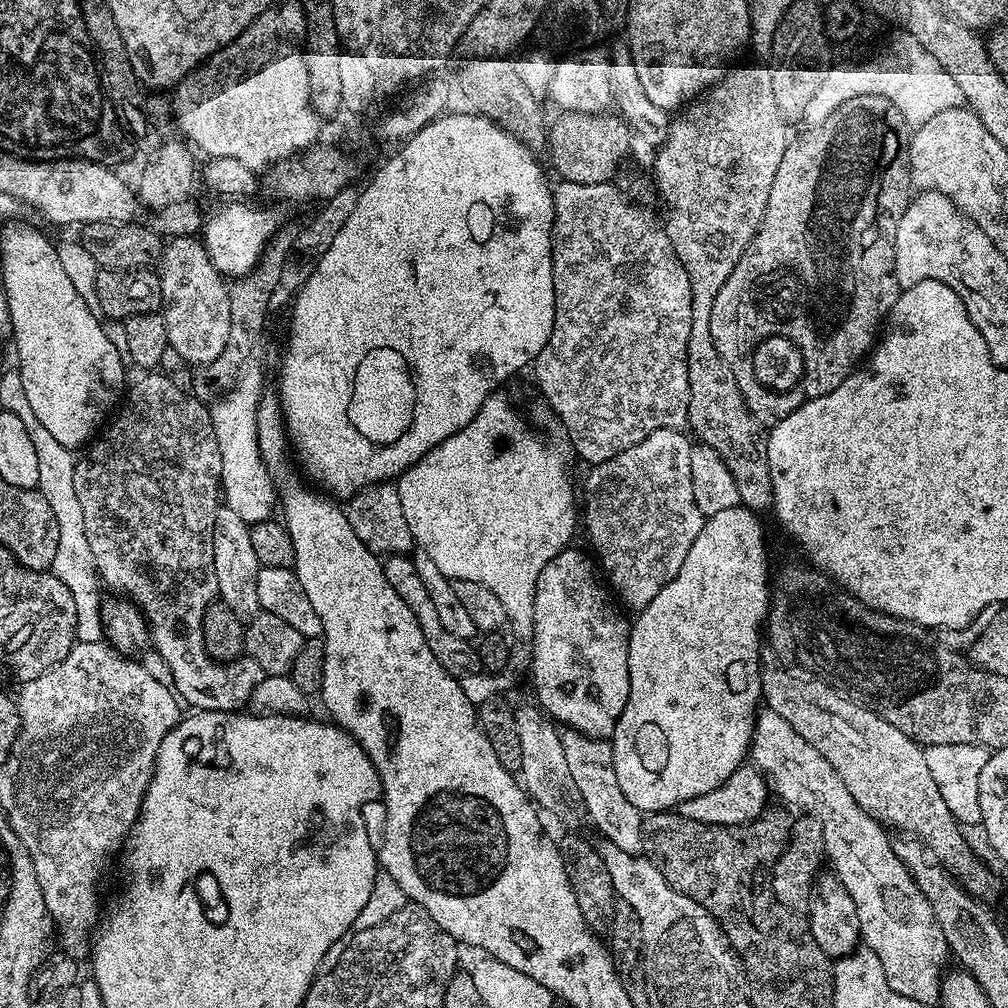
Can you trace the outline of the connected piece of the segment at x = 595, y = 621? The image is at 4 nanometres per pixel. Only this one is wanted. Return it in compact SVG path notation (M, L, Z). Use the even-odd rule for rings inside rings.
M576 546L564 548L550 562L546 562L542 574L538 574L530 641L530 677L532 676L532 684L536 687L535 703L553 721L561 720L561 725L575 728L577 732L582 732L585 736L608 740L618 726L618 718L630 694L630 670L628 669L630 624L627 619L624 621L616 613L617 605L610 599L605 585L603 583L600 585L596 581L596 576L592 573L593 561L589 553L585 552L579 552Z

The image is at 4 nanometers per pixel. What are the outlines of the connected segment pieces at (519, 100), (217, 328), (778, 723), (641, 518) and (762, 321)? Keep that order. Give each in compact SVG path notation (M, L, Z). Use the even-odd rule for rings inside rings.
M471 57L458 74L458 90L464 100L463 107L476 116L485 117L494 121L500 128L512 134L516 139L530 149L533 154L543 153L547 149L548 122L544 120L544 114L540 108L539 99L532 96L517 73L515 73L512 60L507 57Z
M173 236L163 245L158 275L169 349L191 366L214 362L230 338L232 325L232 294L225 277L212 265L210 254L196 236Z
M764 710L757 715L752 729L750 760L768 781L771 791L775 795L777 792L785 800L781 800L785 805L793 809L800 808L796 810L822 822L827 863L832 863L831 871L842 882L842 886L846 886L846 894L854 898L854 910L858 910L860 939L869 950L878 954L878 962L882 962L882 970L886 970L886 982L890 990L898 990L898 994L914 998L925 1006L932 1006L934 1002L936 1004L941 999L942 977L946 972L944 963L950 960L948 942L926 894L918 890L910 870L906 870L906 866L900 861L893 848L893 841L888 840L889 833L884 825L866 814L866 810L862 810L858 802L854 802L850 790L846 790L846 782L842 782L834 766L830 766L830 762L826 762L826 758L822 758L822 754L818 754L818 750L814 750L814 746L810 746L810 742L806 742L806 738L802 738L802 734L798 734L798 730L794 730L794 726L790 726L790 722L786 722L786 718L779 714Z
M663 428L662 430L654 430L654 434L650 434L646 438L642 438L642 442L638 442L634 446L630 446L630 450L622 450L622 454L618 454L617 456L615 456L614 458L610 458L606 462L602 462L601 464L589 467L587 469L588 477L586 477L584 480L584 504L582 500L582 528L583 531L584 528L586 531L588 531L588 540L590 543L592 543L593 548L591 548L591 551L594 553L594 556L594 551L596 551L597 557L595 556L595 559L598 561L598 564L598 559L600 559L600 564L602 567L604 567L605 574L608 575L609 581L607 580L607 583L610 585L610 588L610 583L612 583L613 589L611 588L611 591L614 593L614 596L614 591L616 591L617 597L615 596L615 599L619 601L621 605L623 605L622 603L624 603L625 606L628 607L630 611L632 611L632 614L639 614L639 612L641 612L643 608L645 608L646 606L650 606L650 602L654 602L655 596L657 596L658 593L661 592L662 586L666 586L667 584L669 584L669 582L672 581L673 578L678 574L678 570L682 570L682 562L686 562L686 554L688 551L690 551L690 546L694 546L694 538L698 538L698 530L702 530L702 526L704 525L704 521L706 519L705 516L703 516L703 514L701 514L701 512L698 510L698 506L694 502L694 482L690 478L690 454L692 453L694 444L693 441L689 439L687 435L685 435L686 437L684 437L684 434L685 433L683 431L677 430L675 428Z
M862 94L844 102L838 110L830 114L826 122L809 124L804 130L797 140L796 137L789 139L786 154L782 154L782 162L778 165L778 174L774 174L774 182L770 186L770 202L766 202L766 214L760 228L754 234L750 246L746 246L742 258L738 258L738 266L730 270L730 278L726 278L722 290L718 290L718 298L714 298L714 310L710 310L710 335L714 337L714 346L718 346L718 354L722 354L726 366L734 370L734 378L738 382L744 405L761 426L782 422L786 414L794 414L794 410L798 410L798 406L806 401L822 394L830 394L830 390L838 390L845 378L851 376L861 361L869 355L882 325L887 321L888 314L902 291L894 274L894 238L898 234L898 222L902 222L902 214L906 214L912 200L910 198L914 195L908 153L910 129L903 120L902 112L888 98ZM768 332L784 332L784 336L792 336L792 340L796 340L800 348L804 348L804 360L808 360L808 380L804 380L804 384L800 384L800 388L796 388L792 396L768 396L767 383L752 377L754 366L750 366L748 352L752 352L752 344L760 342L760 336L768 336Z

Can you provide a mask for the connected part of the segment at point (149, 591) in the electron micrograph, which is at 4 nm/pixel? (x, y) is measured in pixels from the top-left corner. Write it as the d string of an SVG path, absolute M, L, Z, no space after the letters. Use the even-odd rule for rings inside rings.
M152 370L141 375L144 376L141 380L133 384L131 381L126 392L128 401L120 417L103 429L99 439L83 453L84 457L77 459L74 494L78 494L82 505L86 538L101 581L107 587L109 584L112 588L121 588L128 595L125 597L140 609L148 626L151 647L156 647L161 662L168 667L172 675L170 684L177 697L192 710L239 712L254 694L258 682L264 680L262 666L247 654L222 664L210 658L202 638L204 615L218 596L218 578L214 574L214 518L222 504L222 450L218 450L209 405L191 391L184 389L183 392L162 373Z

